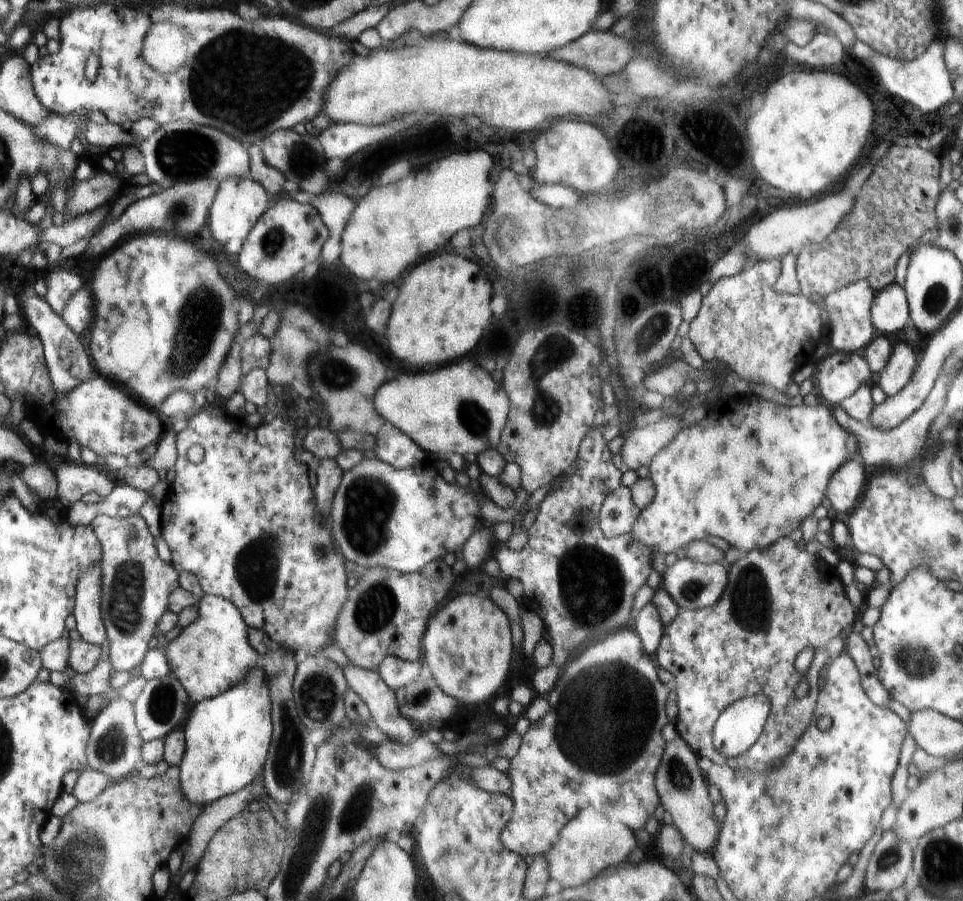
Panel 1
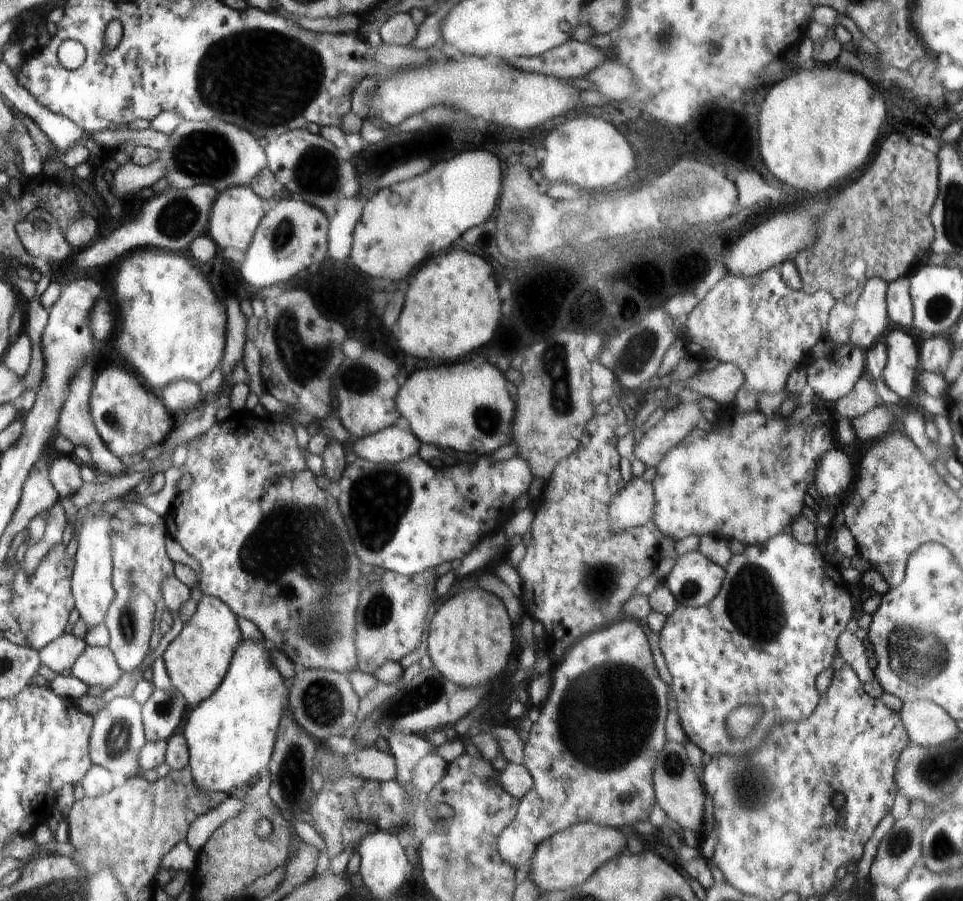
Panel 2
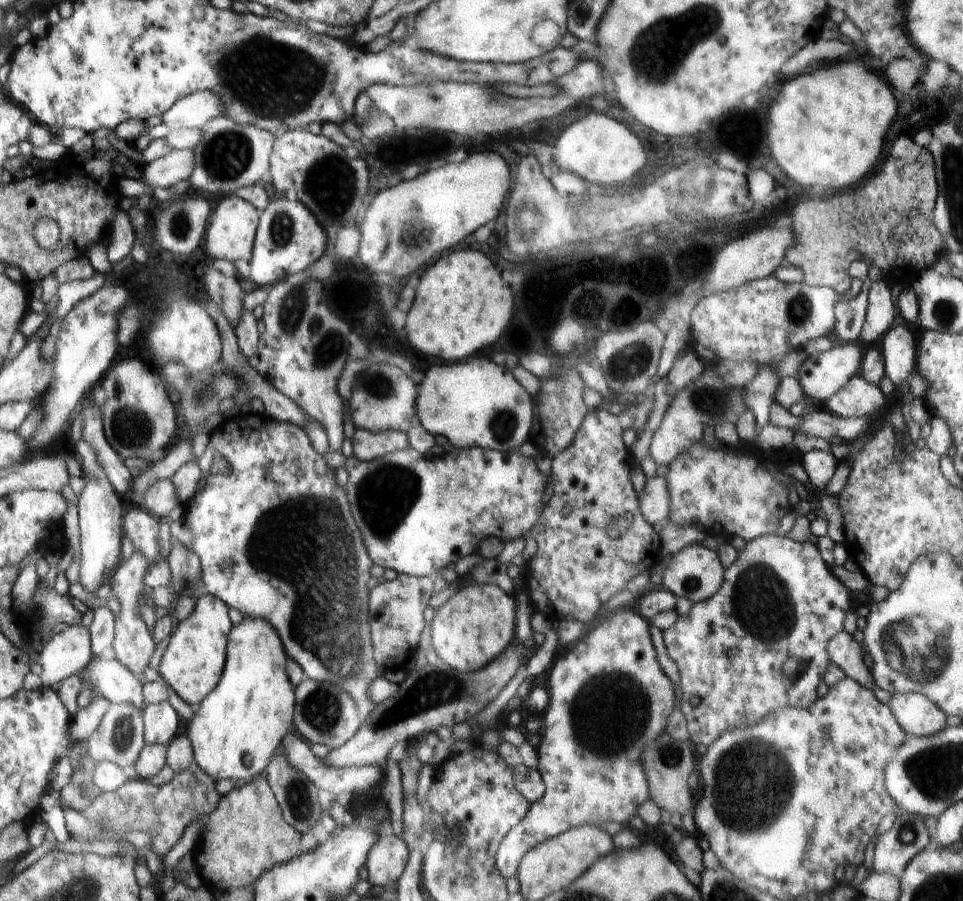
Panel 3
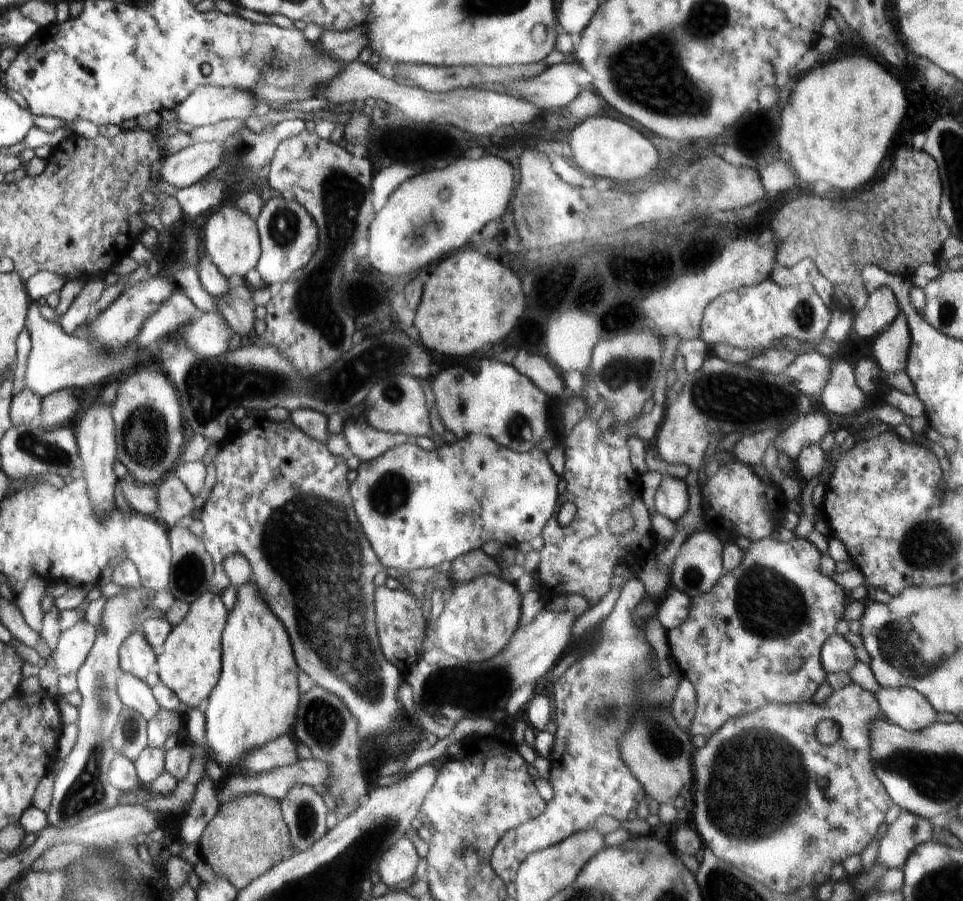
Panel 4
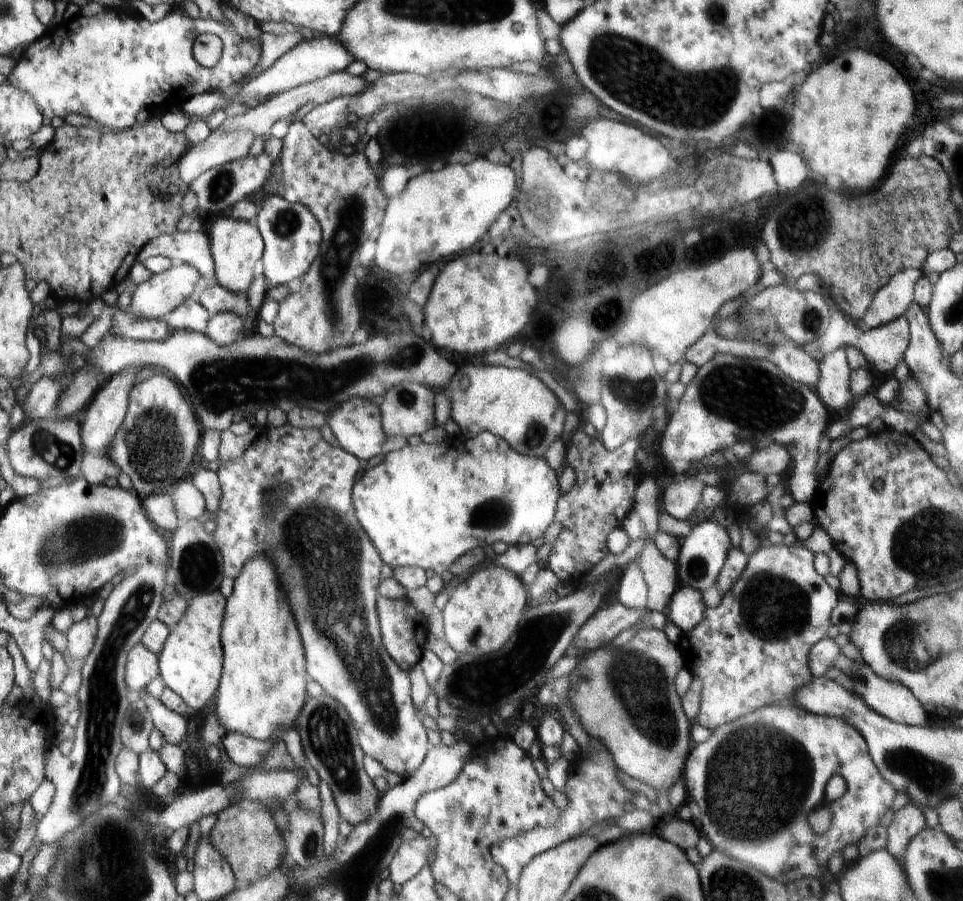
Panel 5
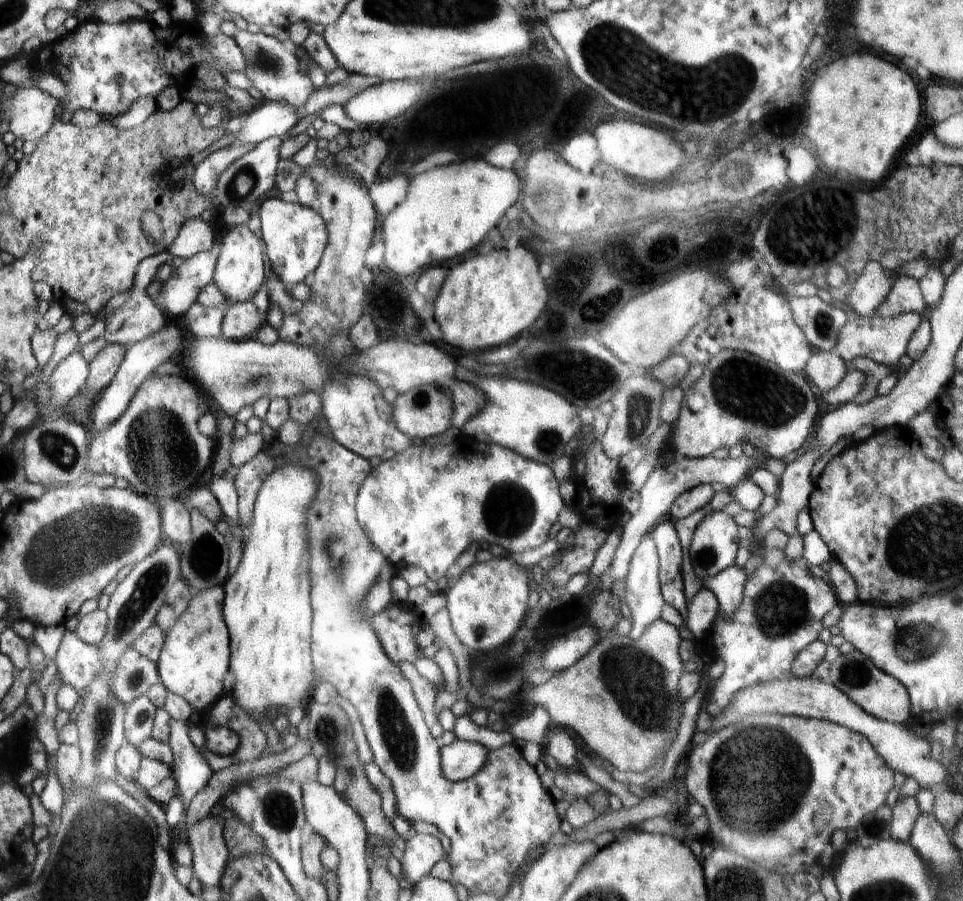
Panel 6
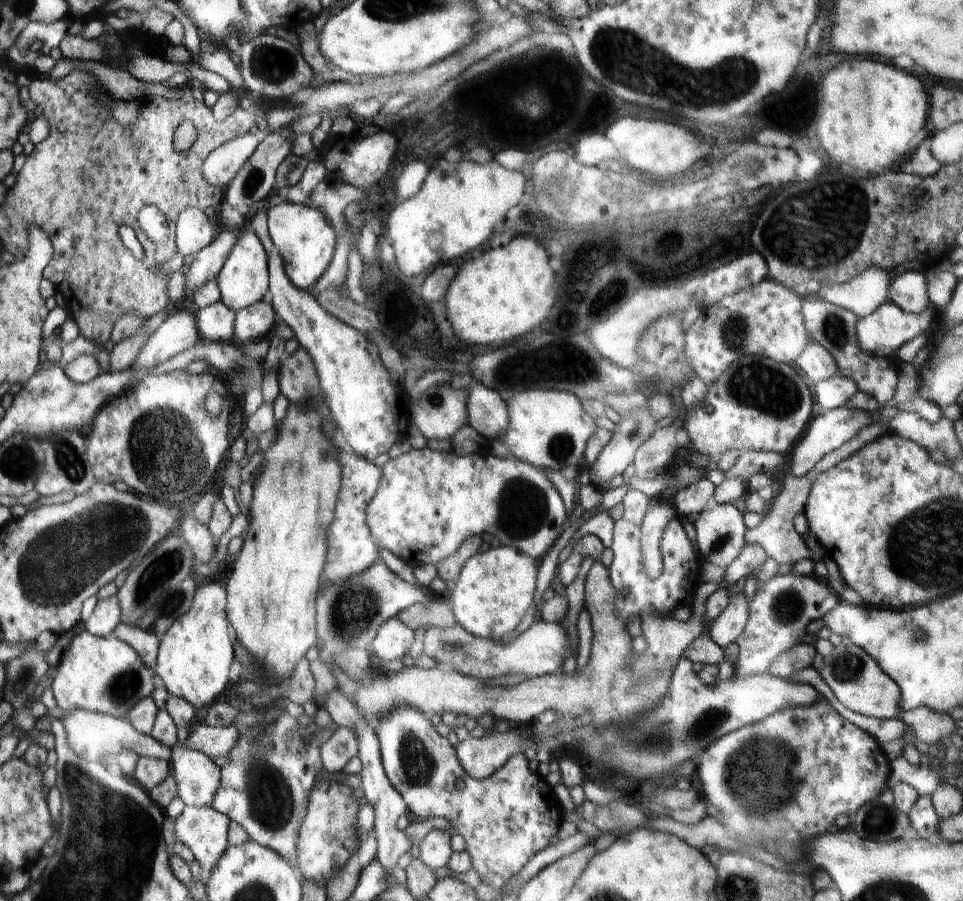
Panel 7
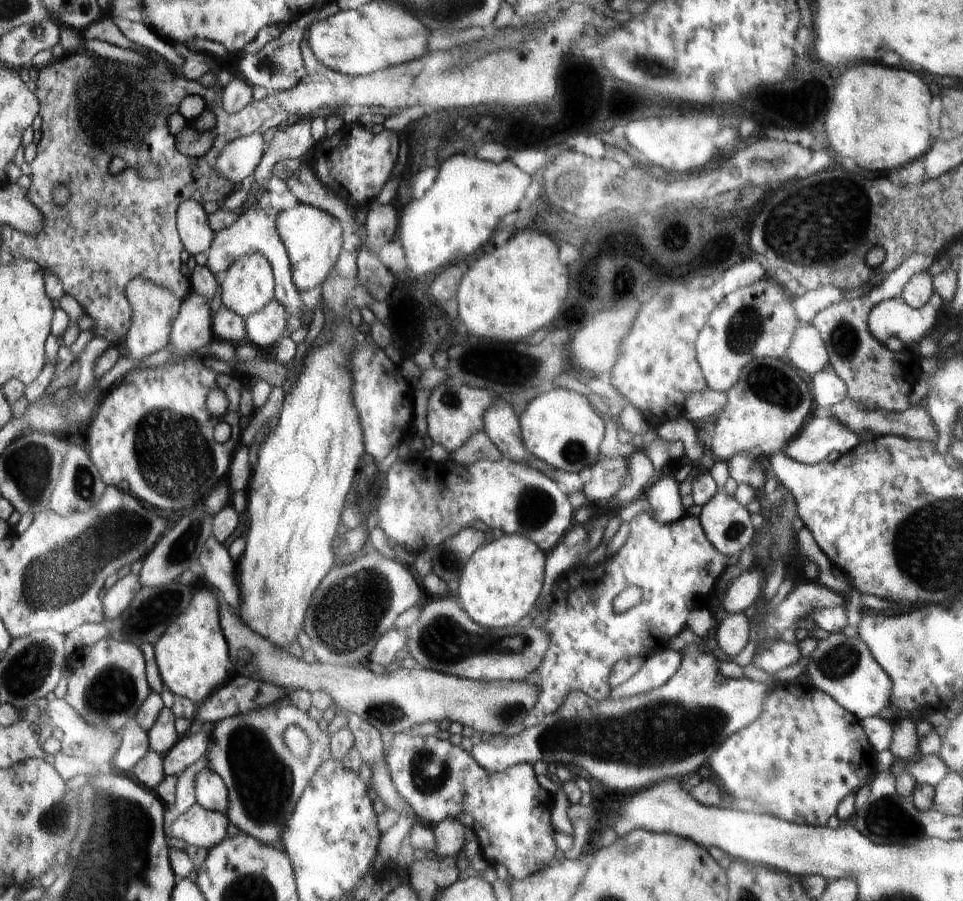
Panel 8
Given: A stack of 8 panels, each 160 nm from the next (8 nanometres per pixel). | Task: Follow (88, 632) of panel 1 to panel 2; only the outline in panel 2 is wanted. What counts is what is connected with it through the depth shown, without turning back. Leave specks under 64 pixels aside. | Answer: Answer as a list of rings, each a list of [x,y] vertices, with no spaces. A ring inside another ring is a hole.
[[[94,501],[88,507],[81,528],[74,536],[78,541],[78,547],[73,562],[73,593],[77,603],[76,610],[80,619],[86,623],[87,630],[103,622],[108,608],[116,598],[116,590],[112,583],[114,555],[113,542],[110,542],[112,528],[110,528],[110,516],[100,513],[104,508],[102,505]]]

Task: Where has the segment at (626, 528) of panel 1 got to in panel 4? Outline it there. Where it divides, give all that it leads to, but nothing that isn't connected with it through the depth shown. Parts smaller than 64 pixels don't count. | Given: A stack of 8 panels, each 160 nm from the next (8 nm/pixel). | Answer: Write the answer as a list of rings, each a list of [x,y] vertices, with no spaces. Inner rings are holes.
[[[664,476],[659,484],[658,490],[654,497],[654,508],[658,513],[662,513],[675,523],[681,519],[689,509],[689,489],[687,485],[690,481],[677,479],[675,477]]]

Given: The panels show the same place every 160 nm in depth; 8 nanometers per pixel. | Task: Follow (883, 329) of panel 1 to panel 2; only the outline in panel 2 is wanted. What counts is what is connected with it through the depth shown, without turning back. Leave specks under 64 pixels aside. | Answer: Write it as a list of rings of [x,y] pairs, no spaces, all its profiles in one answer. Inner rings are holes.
[[[908,278],[896,279],[889,283],[886,293],[889,321],[902,328],[913,324],[913,304],[908,285]]]

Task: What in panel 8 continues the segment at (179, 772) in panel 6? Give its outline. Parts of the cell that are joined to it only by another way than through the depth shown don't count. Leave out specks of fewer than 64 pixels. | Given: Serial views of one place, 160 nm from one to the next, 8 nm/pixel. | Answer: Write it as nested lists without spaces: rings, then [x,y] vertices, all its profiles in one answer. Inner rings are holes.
[[[209,766],[198,772],[194,780],[196,803],[205,810],[212,810],[226,815],[228,810],[228,790],[222,778]]]

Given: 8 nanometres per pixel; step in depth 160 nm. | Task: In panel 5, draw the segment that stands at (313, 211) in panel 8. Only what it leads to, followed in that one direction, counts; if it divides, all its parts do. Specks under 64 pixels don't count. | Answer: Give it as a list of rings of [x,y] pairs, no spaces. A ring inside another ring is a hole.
[[[277,195],[264,200],[256,217],[256,224],[265,237],[265,255],[262,256],[264,274],[272,287],[287,285],[306,274],[318,256],[322,242],[321,226],[307,206],[300,201],[291,203]]]

